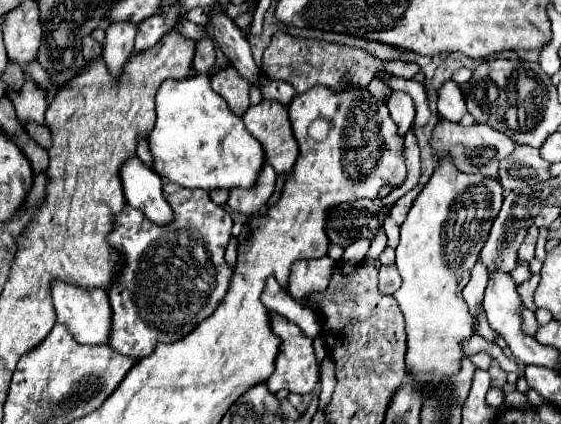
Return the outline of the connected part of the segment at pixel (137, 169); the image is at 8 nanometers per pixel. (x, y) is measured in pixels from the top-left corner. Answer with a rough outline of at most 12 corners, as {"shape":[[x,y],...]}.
{"shape":[[139,157],[125,161],[125,199],[149,221],[169,225],[175,213],[163,183]]}

